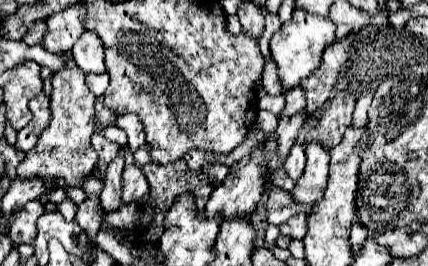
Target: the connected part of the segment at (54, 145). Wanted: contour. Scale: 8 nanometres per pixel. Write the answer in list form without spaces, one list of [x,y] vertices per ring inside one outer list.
[[[68,55],[66,69],[56,73],[56,77],[52,81],[50,99],[52,99],[52,121],[40,133],[34,149],[28,151],[24,161],[18,165],[18,175],[24,179],[38,175],[46,181],[54,179],[54,177],[64,177],[66,187],[82,187],[84,175],[90,175],[92,167],[98,161],[96,151],[92,151],[92,147],[90,147],[90,135],[94,133],[96,97],[84,83],[84,71],[76,67],[76,63],[72,61],[70,55]]]

